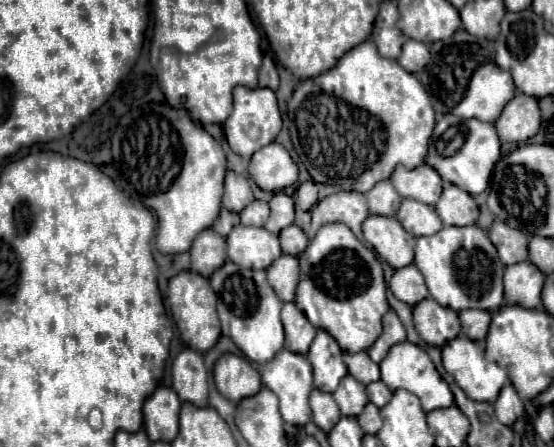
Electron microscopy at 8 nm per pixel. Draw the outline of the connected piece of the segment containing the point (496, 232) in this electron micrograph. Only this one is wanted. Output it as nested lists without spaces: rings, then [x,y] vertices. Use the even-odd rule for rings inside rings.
[[[495,221],[489,231],[489,239],[499,251],[499,259],[505,265],[513,265],[517,261],[527,259],[527,235],[521,233],[519,229],[513,229],[505,225],[505,221]]]

